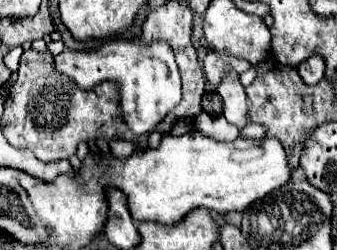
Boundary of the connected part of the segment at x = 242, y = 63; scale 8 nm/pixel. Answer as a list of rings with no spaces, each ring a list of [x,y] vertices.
[[[209,51],[205,61],[203,61],[203,71],[205,71],[205,77],[207,81],[213,85],[213,87],[219,87],[221,79],[223,79],[223,73],[227,69],[235,71],[235,73],[243,73],[247,71],[251,65],[245,61],[245,59],[239,59],[239,57],[231,57],[231,55],[217,55],[215,51]]]

